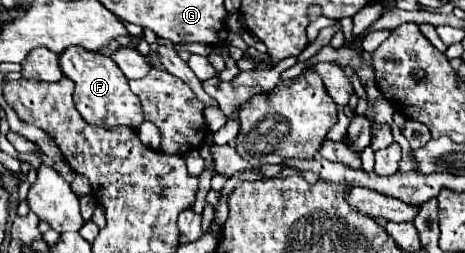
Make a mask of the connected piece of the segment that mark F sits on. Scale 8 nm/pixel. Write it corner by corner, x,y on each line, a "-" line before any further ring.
70,47
60,55
60,69
68,79
74,81
74,103
88,123
104,127
138,127
144,121
140,99
130,91
128,79
122,77
120,67
110,57
82,47

